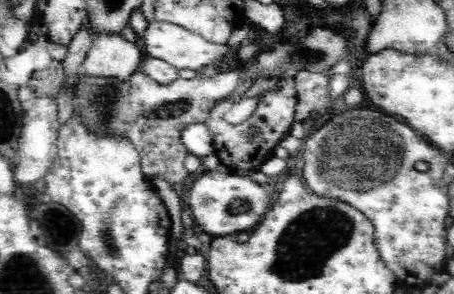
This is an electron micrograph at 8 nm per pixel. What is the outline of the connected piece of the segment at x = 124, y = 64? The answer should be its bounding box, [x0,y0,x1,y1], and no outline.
[83,34,143,81]

